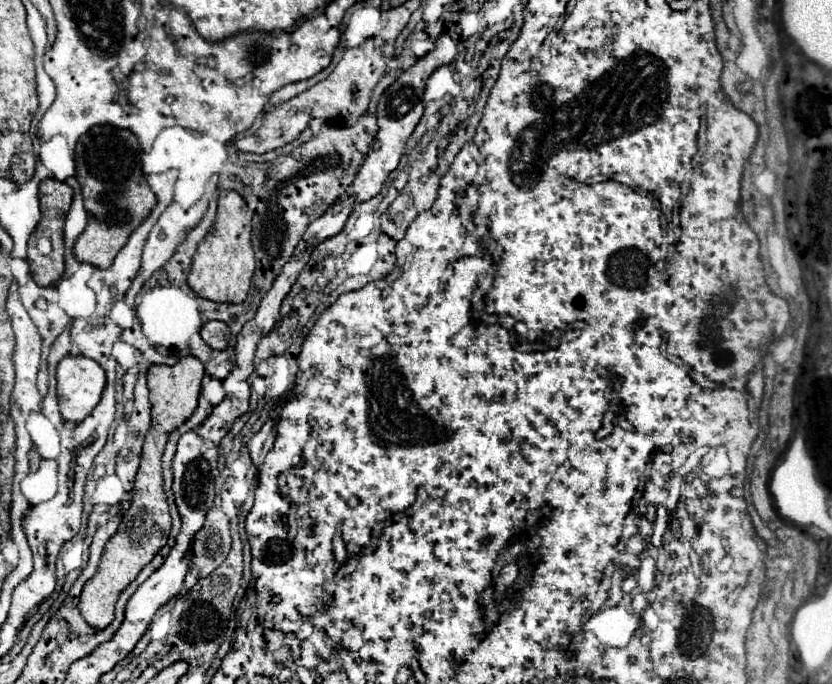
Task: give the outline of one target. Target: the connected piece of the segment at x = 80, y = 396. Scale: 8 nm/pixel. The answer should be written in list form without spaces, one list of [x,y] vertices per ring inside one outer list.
[[[67,355],[57,365],[59,409],[67,421],[83,421],[101,401],[105,389],[103,367],[85,355]]]

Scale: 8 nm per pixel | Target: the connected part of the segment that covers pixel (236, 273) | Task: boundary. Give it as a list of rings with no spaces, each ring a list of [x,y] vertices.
[[[229,191],[225,197],[219,199],[217,207],[217,217],[213,223],[213,229],[207,233],[207,237],[201,241],[191,273],[187,277],[189,287],[203,299],[209,301],[219,301],[219,303],[243,303],[251,277],[255,271],[255,257],[253,257],[253,247],[251,247],[251,217],[253,213],[249,211],[247,203],[243,197],[235,191]]]

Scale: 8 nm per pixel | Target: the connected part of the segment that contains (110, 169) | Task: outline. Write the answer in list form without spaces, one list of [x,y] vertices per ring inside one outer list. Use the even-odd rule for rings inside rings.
[[[99,125],[79,137],[75,147],[77,181],[83,189],[89,223],[75,241],[75,259],[107,269],[125,247],[129,235],[149,217],[157,199],[141,171],[141,145],[127,129]]]

